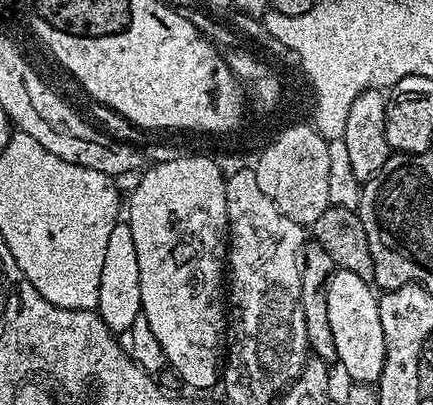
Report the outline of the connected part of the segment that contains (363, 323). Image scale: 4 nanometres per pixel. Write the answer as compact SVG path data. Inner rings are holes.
M337 268L325 288L327 314L331 321L331 335L335 338L336 363L345 367L353 384L376 385L383 374L385 361L385 339L383 322L379 322L379 296L370 281L351 274L351 270ZM374 292L374 293L373 293Z

